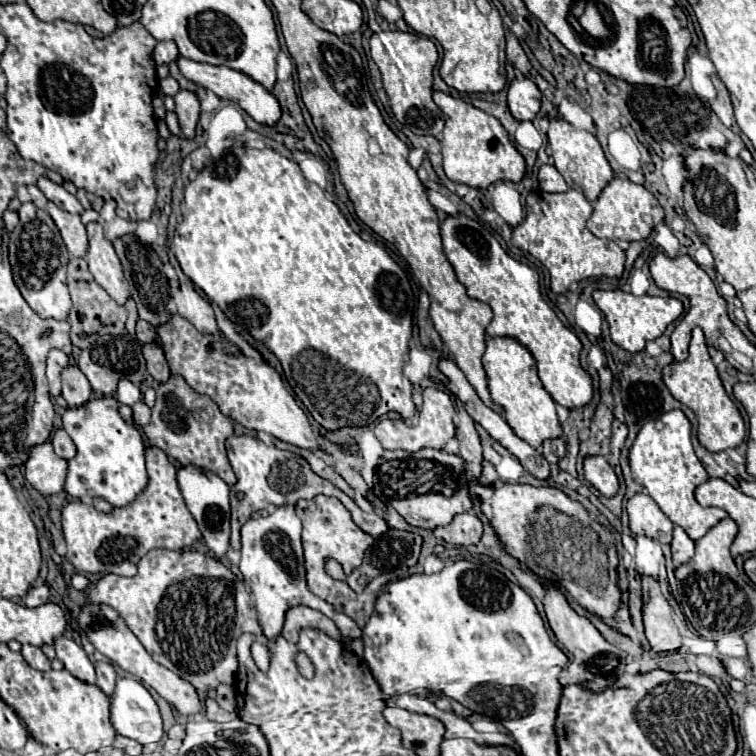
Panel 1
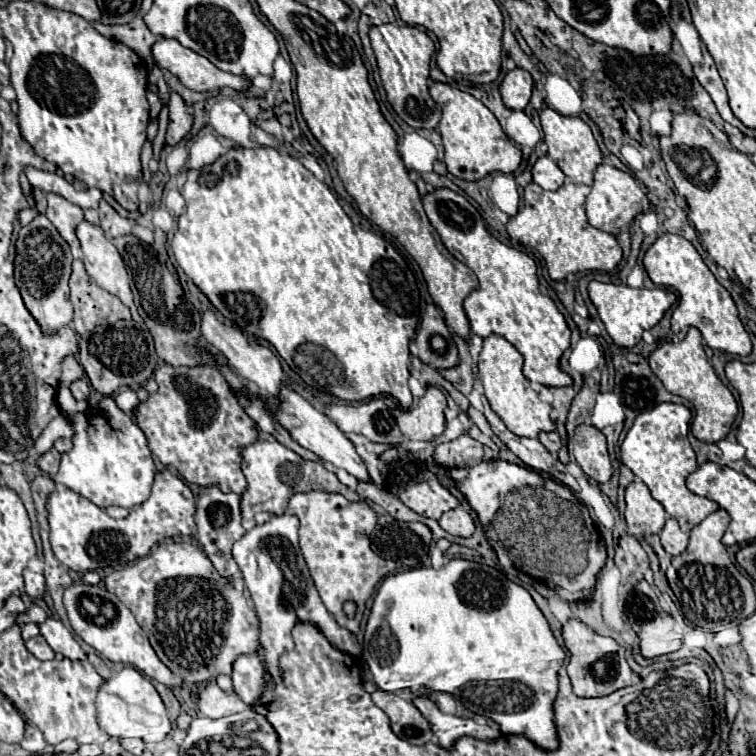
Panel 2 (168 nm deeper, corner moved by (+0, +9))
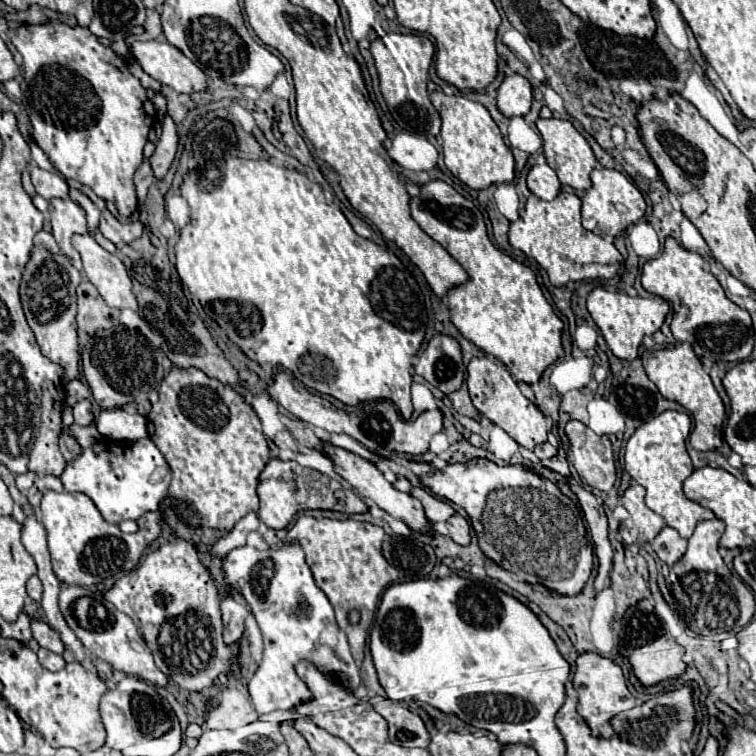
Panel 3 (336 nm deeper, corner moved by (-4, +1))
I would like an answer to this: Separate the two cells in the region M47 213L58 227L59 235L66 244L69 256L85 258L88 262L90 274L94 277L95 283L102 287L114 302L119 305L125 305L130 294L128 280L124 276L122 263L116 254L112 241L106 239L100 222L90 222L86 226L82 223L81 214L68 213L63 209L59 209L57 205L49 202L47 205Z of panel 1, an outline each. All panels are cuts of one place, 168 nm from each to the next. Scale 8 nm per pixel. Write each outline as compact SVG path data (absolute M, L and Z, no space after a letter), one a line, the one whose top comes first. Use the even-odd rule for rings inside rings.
M51 202L47 205L47 213L58 227L59 235L66 244L69 256L86 258L89 240L86 226L81 220L81 214L68 213Z
M100 222L87 223L86 230L89 247L85 259L90 274L114 302L125 305L131 296L129 284L112 241L106 239Z

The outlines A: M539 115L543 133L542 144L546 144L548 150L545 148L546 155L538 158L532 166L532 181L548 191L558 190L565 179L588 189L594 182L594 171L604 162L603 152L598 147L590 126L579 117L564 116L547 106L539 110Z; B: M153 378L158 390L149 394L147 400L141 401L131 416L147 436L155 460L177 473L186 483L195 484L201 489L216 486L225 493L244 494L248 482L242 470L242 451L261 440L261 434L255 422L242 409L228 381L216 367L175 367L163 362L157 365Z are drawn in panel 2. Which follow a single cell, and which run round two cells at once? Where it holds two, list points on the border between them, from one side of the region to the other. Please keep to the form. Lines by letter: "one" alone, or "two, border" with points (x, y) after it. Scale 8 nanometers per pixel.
A: two, border (546, 153), (557, 166), (567, 178)
B: one

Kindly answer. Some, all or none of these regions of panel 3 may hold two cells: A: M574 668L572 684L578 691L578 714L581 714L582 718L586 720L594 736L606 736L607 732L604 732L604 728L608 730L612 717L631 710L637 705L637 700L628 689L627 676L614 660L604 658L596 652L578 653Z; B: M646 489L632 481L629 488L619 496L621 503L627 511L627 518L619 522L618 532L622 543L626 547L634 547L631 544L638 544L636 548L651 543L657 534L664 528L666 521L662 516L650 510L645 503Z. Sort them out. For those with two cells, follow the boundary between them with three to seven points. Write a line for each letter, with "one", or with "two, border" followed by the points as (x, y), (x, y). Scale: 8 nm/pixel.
A: one
B: one

